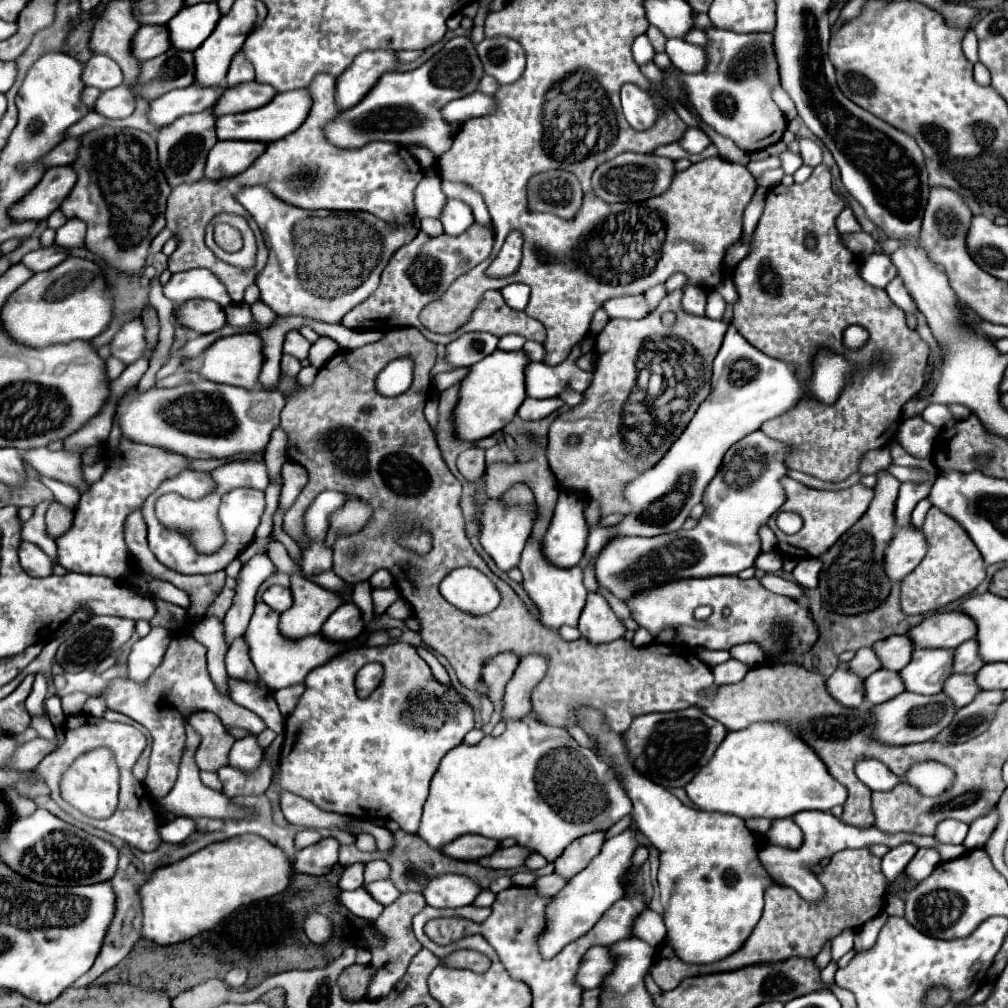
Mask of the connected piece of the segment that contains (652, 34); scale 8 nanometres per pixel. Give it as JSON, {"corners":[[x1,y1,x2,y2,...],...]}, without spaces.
{"corners":[[651,25,651,27,647,29,647,37,649,37,649,41,651,41,651,45,655,47,657,53,663,53,663,51,665,51,665,41,667,41,667,39,663,37,663,33,661,33,657,27]]}

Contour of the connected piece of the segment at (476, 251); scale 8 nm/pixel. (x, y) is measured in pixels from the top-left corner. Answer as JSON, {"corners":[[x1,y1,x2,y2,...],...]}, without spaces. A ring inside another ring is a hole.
{"corners":[[477,223,471,225,471,229,467,229,459,237,449,237,445,233,439,237,427,237,425,233,419,231,419,235,411,243,403,245,391,257,391,261,385,265,381,273,379,289,375,289,375,293,371,293,367,301,351,309,343,317,343,325,349,329,377,329,377,331,415,327,431,343,443,343,443,345,451,343,455,339,455,331,447,335,433,333,419,323,419,313,427,303,439,299,459,275,463,275,467,269,473,269,475,265,485,261,491,249,493,249,493,231]]}

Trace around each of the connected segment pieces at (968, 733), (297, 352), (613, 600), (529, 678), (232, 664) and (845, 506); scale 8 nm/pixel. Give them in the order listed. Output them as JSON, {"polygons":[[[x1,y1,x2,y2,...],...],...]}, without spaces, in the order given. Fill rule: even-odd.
{"polygons":[[[979,691,975,701,971,701,971,705,965,705,959,709,959,713,955,715,955,721,951,721,951,725,947,729,943,729,943,733,939,733,939,737,933,737,933,741,937,743,965,743,973,737,977,737,979,733,983,733,993,715,997,705,1003,701,1003,693,1001,691]],[[289,331,285,337,285,343,283,343,283,351,301,359,301,361,307,357,309,347,311,347,311,343,299,331]],[[599,587,598,592,602,594,605,599,607,599,607,602,609,603,611,609,613,609,613,612,619,619,622,620,631,617,631,612,625,602,617,599,612,593,601,587]],[[527,655,519,661,513,679,507,683,505,697,503,697,503,711,501,721,523,719,531,711,531,689,543,679,547,671,547,661,539,655]],[[243,637,239,641,235,641,231,645,231,649,227,651,225,665,227,665,229,677,241,679,241,681,251,681,251,683,257,683,257,685,265,687,265,681,261,681,261,677,257,677,257,671,255,671,251,659,249,659,247,643,245,643]],[[783,477,781,485,783,485,785,495,787,495,787,501,781,507,781,511,787,509,787,511,799,513,803,517,803,529,797,535,785,535,775,525,777,515,771,515,767,525,773,529,773,533,779,541,777,551,783,557,791,557,791,559,821,557,823,553,827,553,827,547,831,547,867,511,869,503,873,499,873,489,867,489,863,485,853,485,853,487,843,489,843,491,817,491,817,489,809,489,803,483,797,483,789,477]]]}

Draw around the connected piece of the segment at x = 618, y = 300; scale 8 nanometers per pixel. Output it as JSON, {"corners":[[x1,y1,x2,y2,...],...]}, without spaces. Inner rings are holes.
{"corners":[[633,295,633,297,615,297,603,303,605,313,615,319,641,319,643,315,647,315,647,305,643,301,643,295]]}

